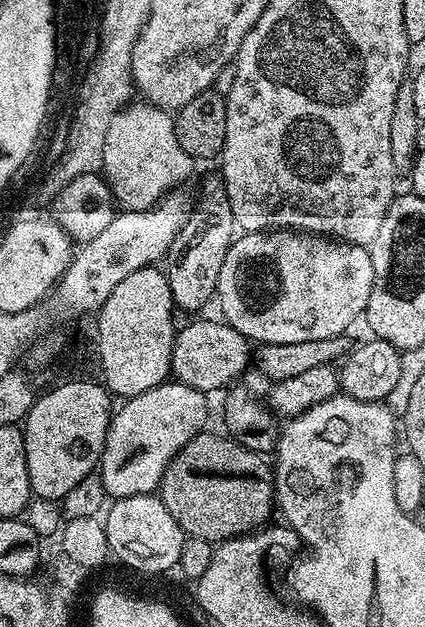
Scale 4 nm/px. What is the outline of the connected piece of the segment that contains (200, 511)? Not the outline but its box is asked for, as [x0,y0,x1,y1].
[159,430,275,542]

